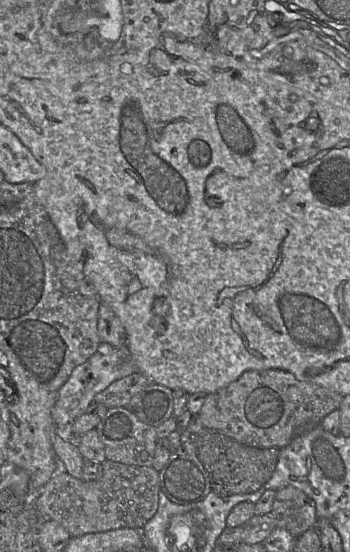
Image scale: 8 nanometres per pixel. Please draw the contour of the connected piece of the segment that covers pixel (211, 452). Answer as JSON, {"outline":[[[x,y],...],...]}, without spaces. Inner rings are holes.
{"outline":[[[203,427],[196,436],[197,456],[208,473],[211,490],[221,497],[251,494],[272,477],[279,457],[277,448],[243,445],[225,434]]]}

